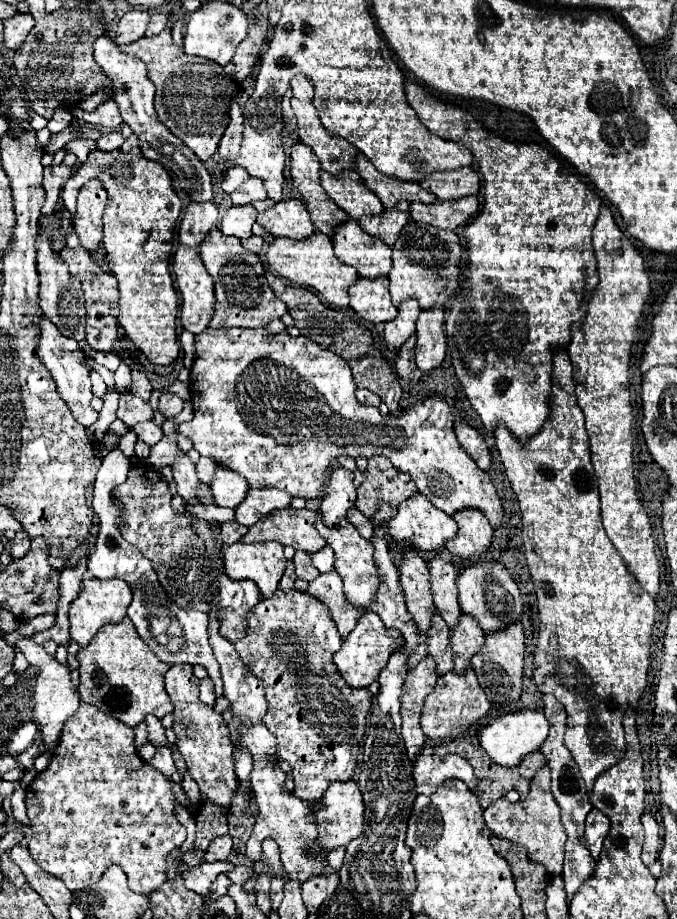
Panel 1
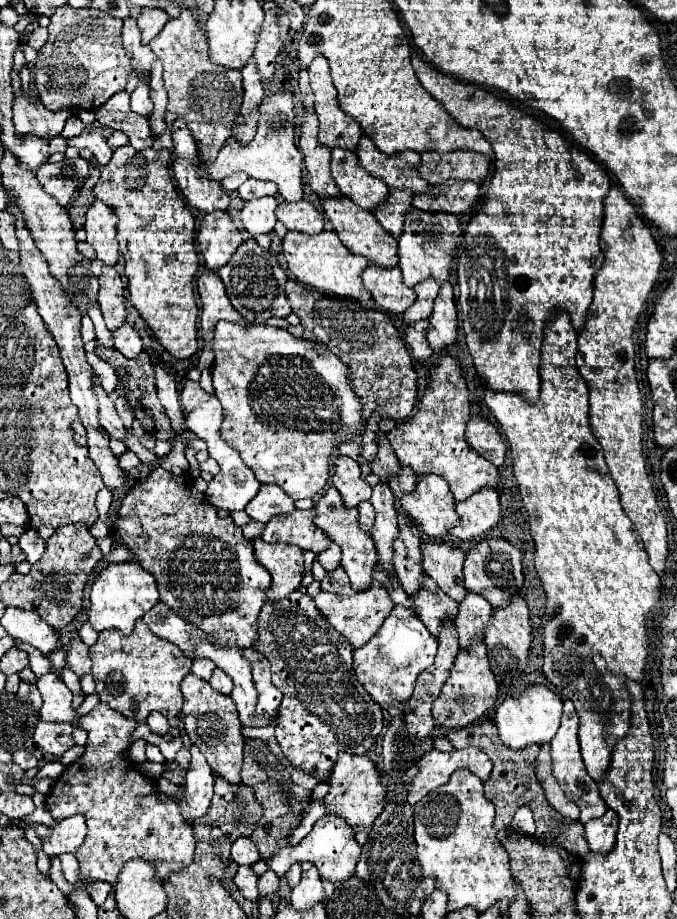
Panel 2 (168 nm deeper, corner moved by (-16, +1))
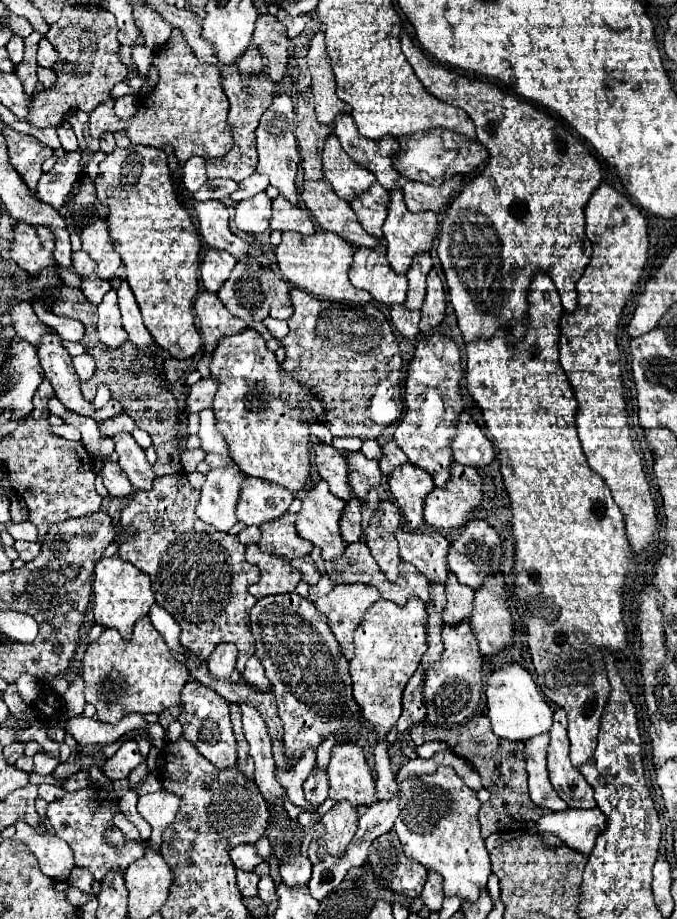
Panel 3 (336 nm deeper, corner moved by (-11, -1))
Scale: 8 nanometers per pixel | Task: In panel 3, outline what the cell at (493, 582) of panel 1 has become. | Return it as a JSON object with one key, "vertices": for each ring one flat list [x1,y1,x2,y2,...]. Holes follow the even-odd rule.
{"vertices":[[469,521,453,539,449,555,447,555,447,563,449,569,457,575,459,583,469,585,471,589,481,589,485,577,495,575,501,571,503,565,503,545,501,539,497,535,497,531,487,523,487,521]]}

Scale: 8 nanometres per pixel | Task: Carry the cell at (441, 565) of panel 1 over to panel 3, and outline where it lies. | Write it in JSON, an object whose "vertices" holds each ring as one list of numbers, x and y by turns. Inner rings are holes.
{"vertices":[[435,529,427,531,403,531,395,533,399,541,401,559,413,563,419,573,431,583,447,583,447,549,451,543]]}

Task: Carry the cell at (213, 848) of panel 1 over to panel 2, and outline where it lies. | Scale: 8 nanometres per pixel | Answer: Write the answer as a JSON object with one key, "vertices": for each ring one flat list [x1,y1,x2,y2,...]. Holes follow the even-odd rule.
{"vertices":[[250,837,236,839,236,843,232,845,232,861,236,861,238,865,252,865,258,859,260,859,258,847,254,845,254,841]]}

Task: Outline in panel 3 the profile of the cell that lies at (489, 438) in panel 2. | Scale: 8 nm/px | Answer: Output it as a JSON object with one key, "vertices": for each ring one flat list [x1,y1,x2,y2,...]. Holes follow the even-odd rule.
{"vertices":[[463,413,457,423,457,435,451,443,453,459,461,465,485,467,495,459,495,447,485,437,481,427,473,421,469,413]]}

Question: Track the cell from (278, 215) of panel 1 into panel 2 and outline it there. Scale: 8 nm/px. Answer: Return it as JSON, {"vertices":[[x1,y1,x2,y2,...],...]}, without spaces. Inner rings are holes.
{"vertices":[[306,199,296,201,296,203,288,203,288,201,280,203,276,209,276,217,278,217,278,221,282,221,286,225,286,229,308,233,308,235,320,233,322,225,324,225,322,215]]}

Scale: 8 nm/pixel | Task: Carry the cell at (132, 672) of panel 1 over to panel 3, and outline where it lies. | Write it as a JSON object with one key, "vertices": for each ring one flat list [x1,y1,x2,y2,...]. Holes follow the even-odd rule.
{"vertices":[[143,617,135,623,133,635,125,641,115,629,105,629,101,637,89,643,83,657,85,699,95,705,97,719,103,723,119,723,129,713,157,713,179,705,179,693,189,681,187,667,173,659,163,635]]}

